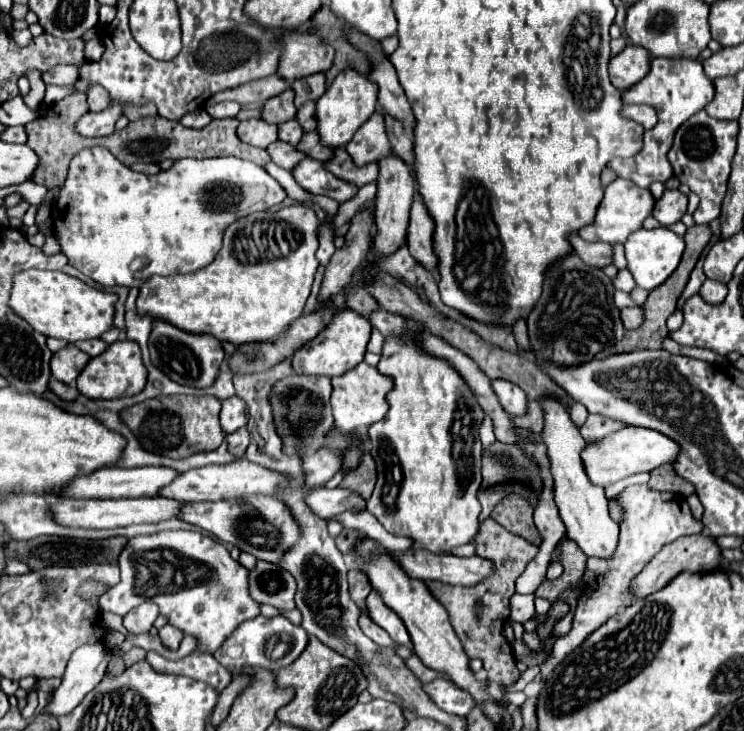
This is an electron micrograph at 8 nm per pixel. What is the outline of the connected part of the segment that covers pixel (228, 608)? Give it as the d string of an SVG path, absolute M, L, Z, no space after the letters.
M174 530L174 532L158 532L152 536L130 538L128 546L120 554L120 572L122 572L120 584L100 596L100 608L124 616L132 608L140 606L142 602L152 600L160 606L162 614L168 618L168 624L182 630L186 636L198 640L196 652L200 654L214 654L242 622L260 616L260 602L256 602L250 596L250 584L248 584L250 570L244 568L238 560L234 560L228 548L224 548L220 542L200 532Z

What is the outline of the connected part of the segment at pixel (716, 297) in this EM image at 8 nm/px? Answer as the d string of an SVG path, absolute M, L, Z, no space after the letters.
M706 278L704 284L702 284L702 288L700 288L700 294L702 294L702 298L704 298L706 302L718 304L718 302L722 302L722 300L726 298L728 288L726 288L726 284L722 284L722 282L718 282L718 280Z

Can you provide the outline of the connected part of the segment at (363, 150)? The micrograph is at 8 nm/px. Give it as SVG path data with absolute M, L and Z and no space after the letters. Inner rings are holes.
M376 110L364 126L354 134L354 138L346 146L348 154L352 154L356 164L368 164L380 158L388 158L392 154L392 146L386 134L386 122L384 114Z

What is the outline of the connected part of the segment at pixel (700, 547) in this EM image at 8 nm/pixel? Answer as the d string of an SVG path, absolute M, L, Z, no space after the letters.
M708 534L684 536L684 538L678 538L676 542L664 546L664 550L660 550L660 554L656 554L656 558L652 558L652 562L642 570L640 578L636 578L632 588L636 592L636 598L644 598L644 596L652 594L652 592L664 588L682 570L690 570L690 572L716 570L720 562L722 562L722 554L720 554L720 546L716 544L714 536L708 536Z

